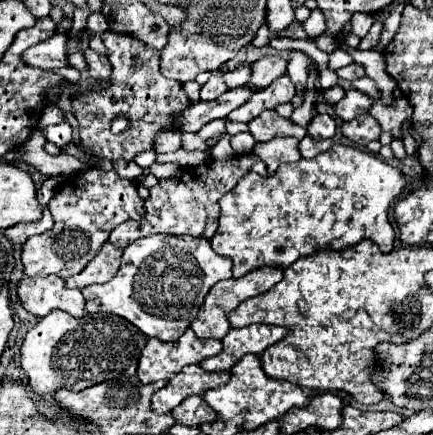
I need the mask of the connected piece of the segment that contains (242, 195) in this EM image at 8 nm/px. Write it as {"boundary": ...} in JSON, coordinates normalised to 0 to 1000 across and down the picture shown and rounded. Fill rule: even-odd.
{"boundary":[[[769,333],[755,352],[741,352],[723,366],[695,366],[672,379],[644,379],[635,402],[626,407],[603,407],[594,398],[561,402],[543,434],[533,434],[506,457],[506,522],[487,549],[487,563],[501,586],[529,591],[538,600],[543,641],[603,614],[663,618],[691,591],[723,586],[737,572],[783,577],[824,563],[843,549],[871,559],[880,582],[903,582],[912,536],[894,503],[894,485],[908,457],[931,439],[931,430],[935,407],[875,361],[834,343]]]}

